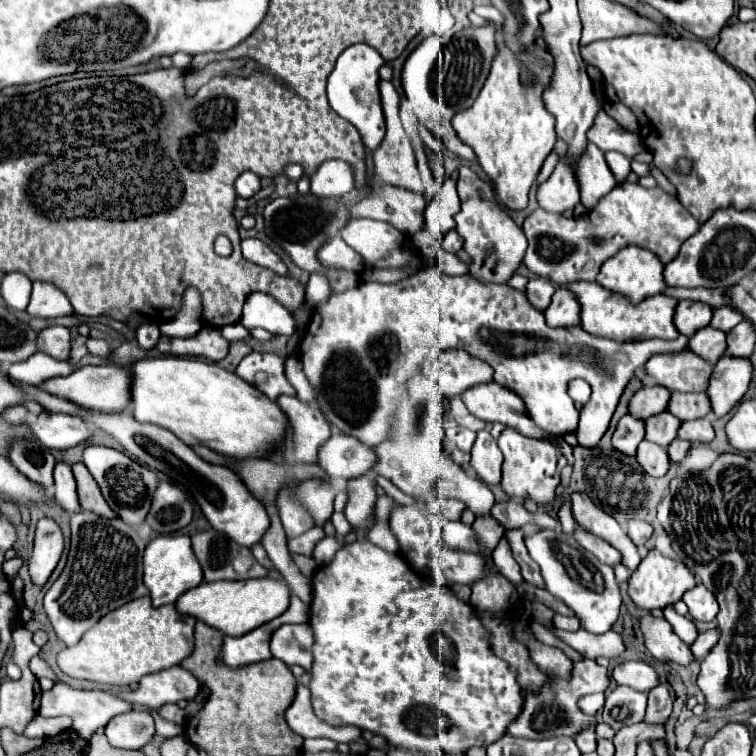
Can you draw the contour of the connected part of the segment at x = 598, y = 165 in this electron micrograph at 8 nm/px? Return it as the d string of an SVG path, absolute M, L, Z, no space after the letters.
M589 144L579 158L575 174L581 186L581 204L587 210L591 210L599 202L599 198L603 198L609 190L613 190L613 186L617 186L617 180L607 166L603 152L593 144Z

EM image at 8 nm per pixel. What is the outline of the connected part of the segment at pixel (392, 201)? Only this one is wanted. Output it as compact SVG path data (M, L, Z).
M383 186L379 190L373 190L359 204L355 204L349 210L349 218L383 220L412 236L423 228L425 208L427 202L421 194L411 194L403 188Z

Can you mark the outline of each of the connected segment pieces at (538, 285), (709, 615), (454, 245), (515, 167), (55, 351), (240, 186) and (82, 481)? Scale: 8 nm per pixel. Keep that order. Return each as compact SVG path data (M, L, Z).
M535 278L535 280L527 282L525 296L529 298L529 302L533 302L533 306L537 306L537 310L545 310L549 306L555 290L557 290L557 286L553 282L547 282L543 278Z
M697 584L693 590L685 592L683 602L689 608L689 616L699 622L713 622L719 612L719 604L713 592L709 592L703 584Z
M449 230L441 240L441 248L445 252L459 252L463 248L463 238L459 236L457 230Z
M499 46L499 54L493 60L491 74L477 96L475 104L467 112L453 116L453 128L463 144L471 146L481 170L489 176L493 184L493 194L499 204L509 210L523 210L529 202L529 190L539 174L545 158L549 156L555 138L555 120L543 108L541 92L553 74L553 56L535 48L521 56L521 62L537 76L537 82L523 88L519 82L519 60L511 50Z
M47 326L37 334L37 352L49 354L55 360L69 360L71 350L69 328L63 326Z
M251 171L244 172L235 180L235 190L239 197L250 198L260 187L260 178Z
M81 462L73 464L73 476L77 480L77 494L79 494L81 510L101 514L103 518L117 518L117 514L113 514L113 510L109 508L109 504L101 496L101 490L99 490L97 482L89 474L89 470L85 466L81 466Z

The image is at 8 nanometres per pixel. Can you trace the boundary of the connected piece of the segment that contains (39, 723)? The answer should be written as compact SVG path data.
M36 715L25 728L23 734L29 738L49 738L49 736L57 736L59 732L71 728L71 720L67 716L59 716L59 718L41 718Z

